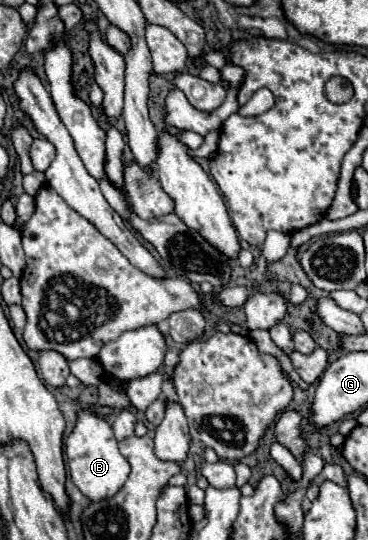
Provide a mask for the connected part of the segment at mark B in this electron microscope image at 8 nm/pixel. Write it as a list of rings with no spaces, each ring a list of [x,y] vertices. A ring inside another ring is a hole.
[[[90,408],[82,410],[78,414],[78,422],[76,422],[72,434],[66,438],[66,460],[68,460],[72,482],[92,502],[112,498],[122,488],[122,484],[126,482],[126,478],[130,474],[130,464],[120,454],[112,428],[108,426],[108,422],[102,416],[96,416]]]

